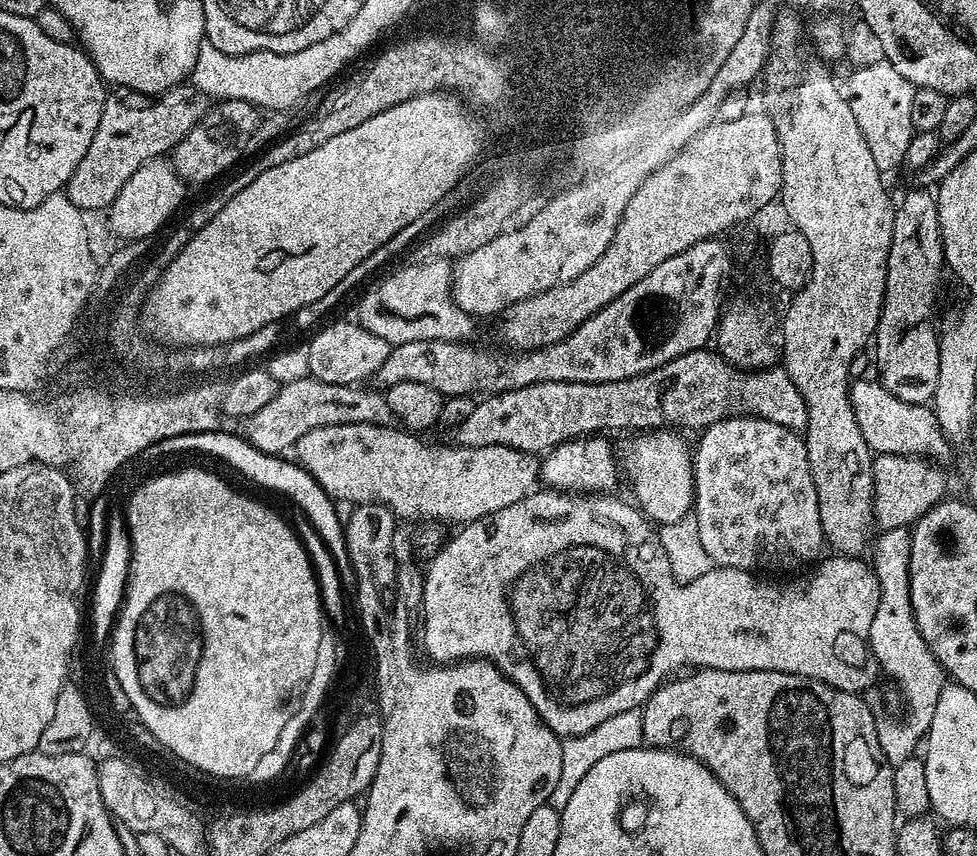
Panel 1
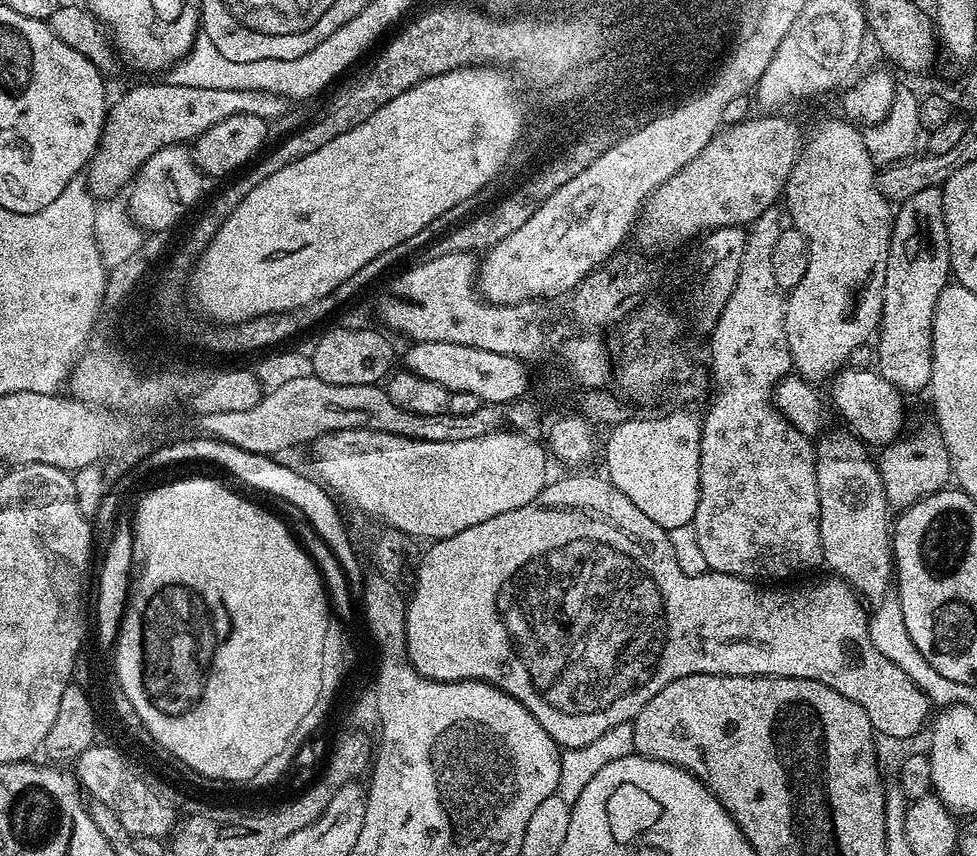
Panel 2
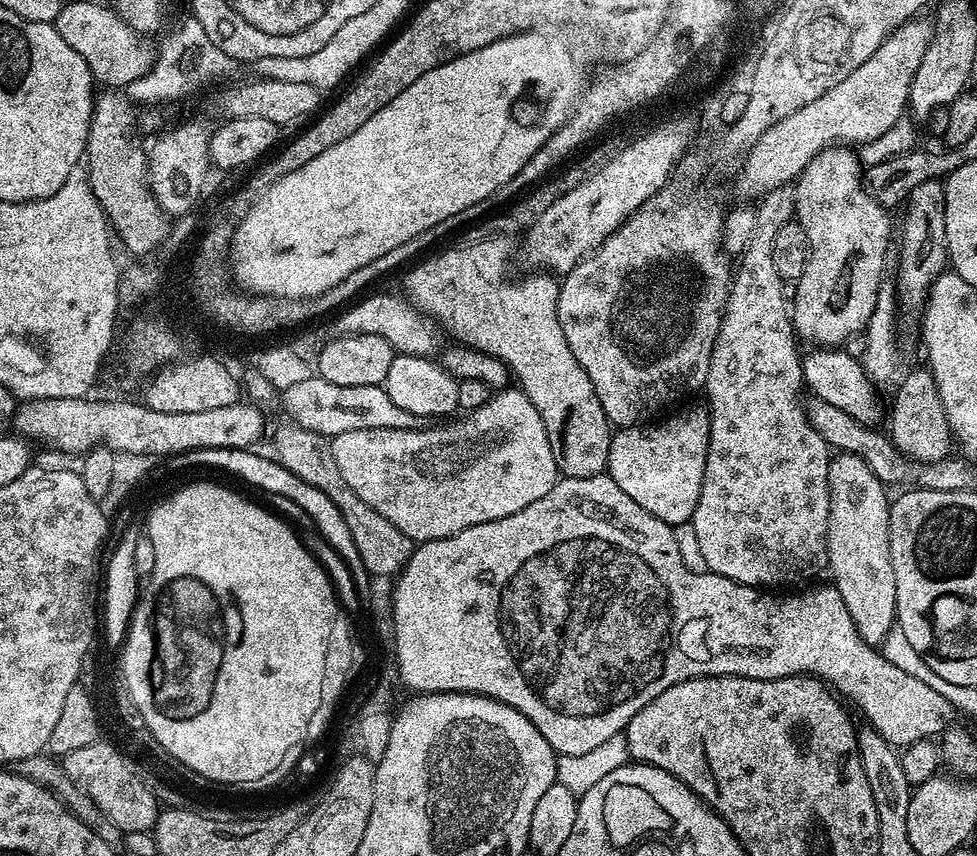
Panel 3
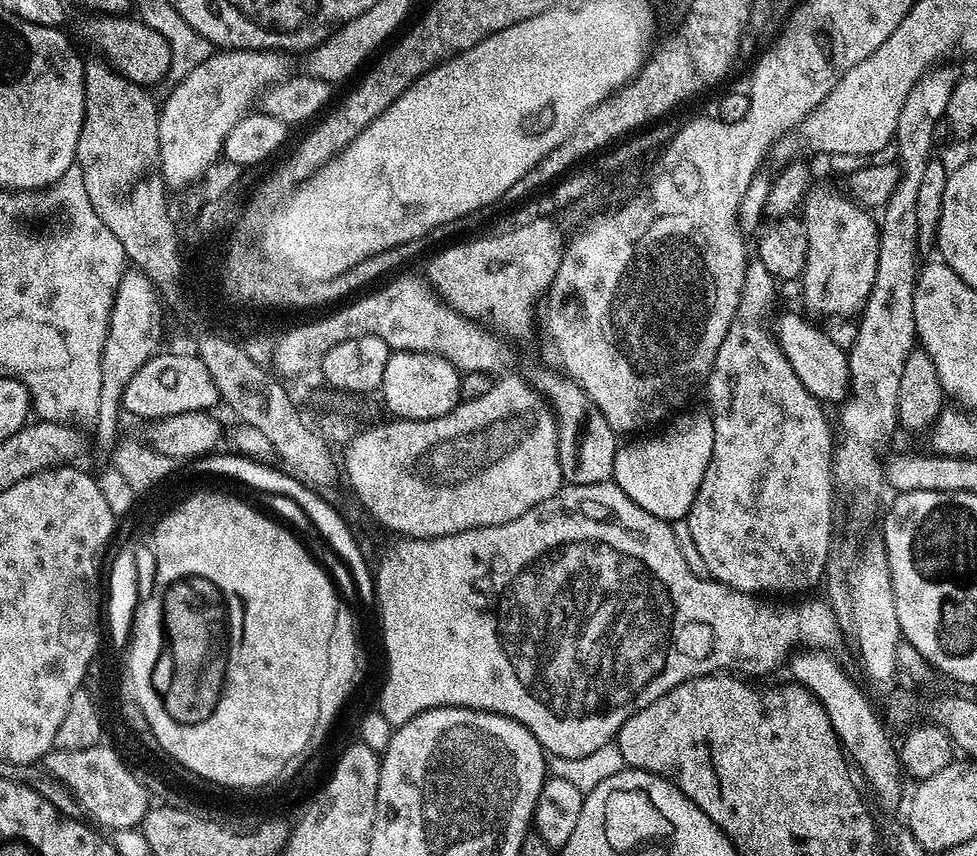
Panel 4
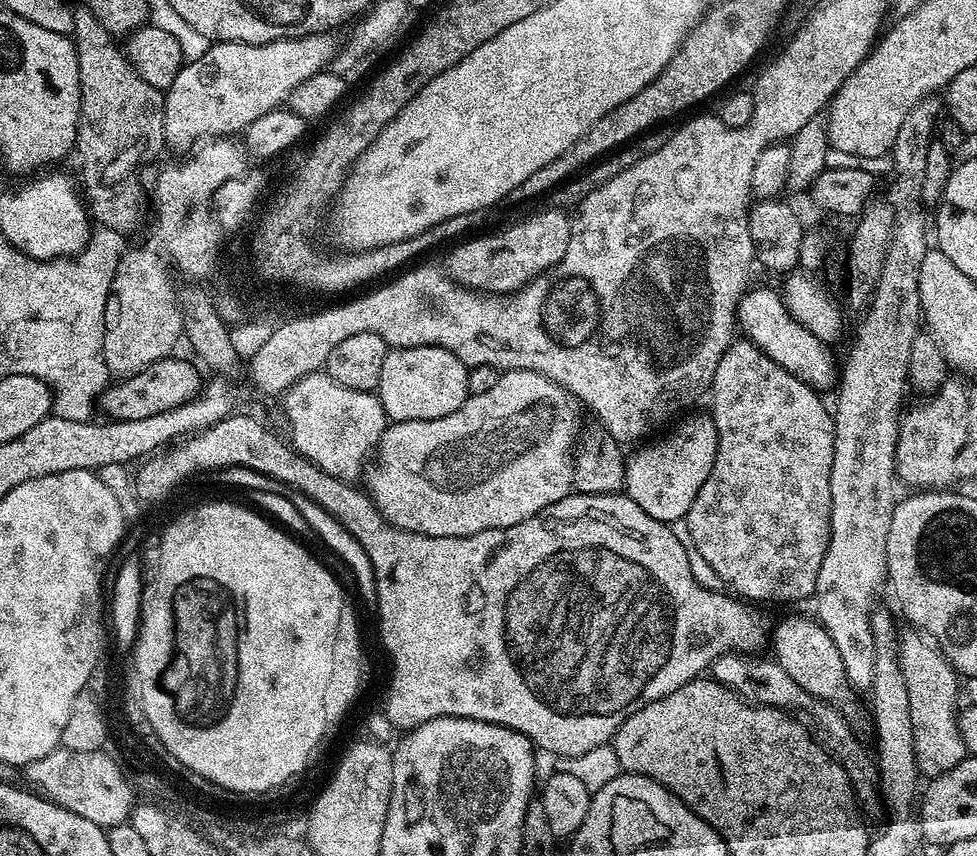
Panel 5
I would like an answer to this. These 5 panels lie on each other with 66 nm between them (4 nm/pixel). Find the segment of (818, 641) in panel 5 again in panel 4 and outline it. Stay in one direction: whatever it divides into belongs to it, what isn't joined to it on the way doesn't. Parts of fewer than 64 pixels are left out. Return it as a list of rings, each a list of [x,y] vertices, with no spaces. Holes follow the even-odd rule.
[[[828,650],[797,651],[790,660],[791,679],[806,690],[810,690],[816,700],[823,705],[851,763],[868,779],[881,806],[896,808],[900,803],[903,805],[906,800],[905,777],[902,775],[897,745],[895,743],[892,745],[883,722],[876,717],[876,712],[868,701],[867,694],[844,673],[843,666],[832,656],[835,655]]]

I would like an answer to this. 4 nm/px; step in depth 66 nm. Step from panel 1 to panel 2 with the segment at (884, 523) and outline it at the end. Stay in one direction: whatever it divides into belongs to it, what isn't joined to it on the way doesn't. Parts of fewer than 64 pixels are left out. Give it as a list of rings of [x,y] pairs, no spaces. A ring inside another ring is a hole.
[[[935,423],[920,424],[912,433],[910,432],[879,449],[880,477],[886,490],[888,507],[892,510],[909,508],[914,502],[918,502],[930,494],[944,491],[953,479],[950,454],[946,454],[942,434]]]

